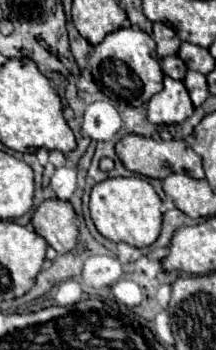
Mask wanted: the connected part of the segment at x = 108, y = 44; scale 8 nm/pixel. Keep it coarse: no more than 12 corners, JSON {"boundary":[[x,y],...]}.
{"boundary":[[108,33],[88,63],[112,101],[144,107],[162,91],[156,43]]}

